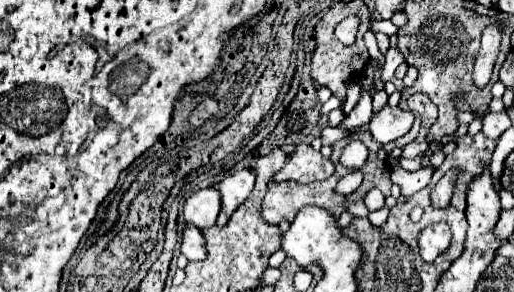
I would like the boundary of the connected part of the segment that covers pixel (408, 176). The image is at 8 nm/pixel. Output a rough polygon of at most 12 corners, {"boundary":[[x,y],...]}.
{"boundary":[[433,168],[417,172],[391,170],[391,180],[405,198],[413,196],[431,180]]}

